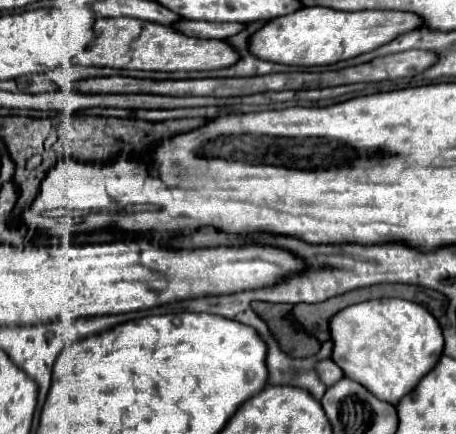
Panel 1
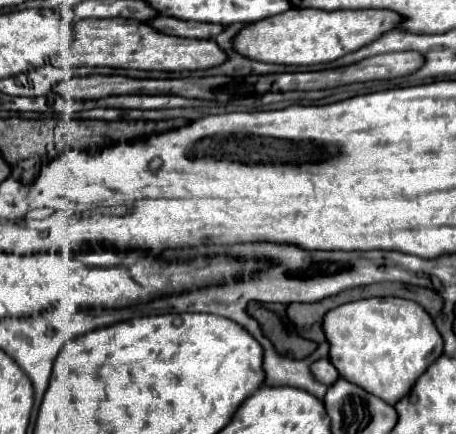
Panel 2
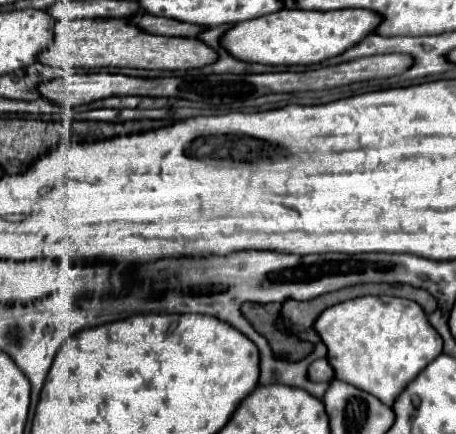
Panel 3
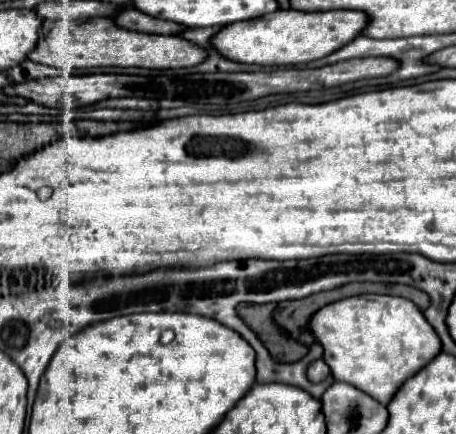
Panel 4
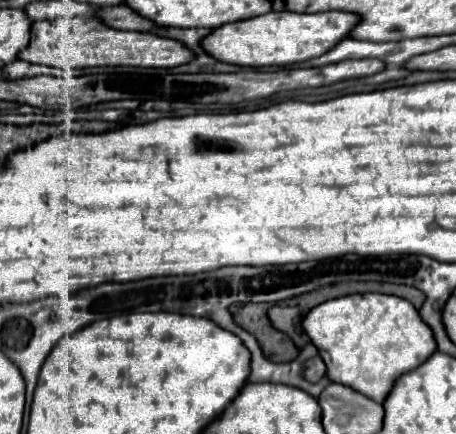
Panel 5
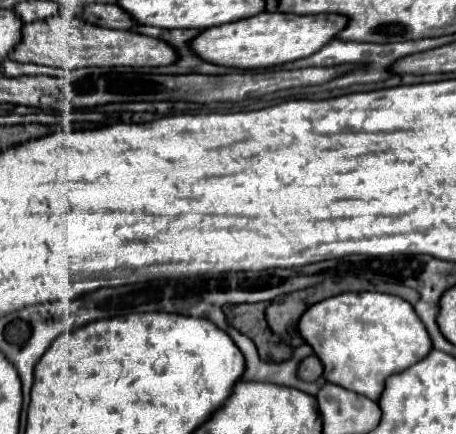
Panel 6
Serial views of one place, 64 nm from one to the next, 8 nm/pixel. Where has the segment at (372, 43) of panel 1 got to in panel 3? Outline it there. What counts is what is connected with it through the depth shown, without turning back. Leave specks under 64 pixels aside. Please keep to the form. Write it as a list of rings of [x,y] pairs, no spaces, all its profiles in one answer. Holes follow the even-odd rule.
[[[280,10],[272,16],[260,16],[256,20],[236,24],[220,38],[220,44],[228,54],[242,62],[258,62],[270,66],[308,66],[338,56],[350,46],[358,44],[364,36],[374,32],[380,20],[382,18],[372,10]]]

